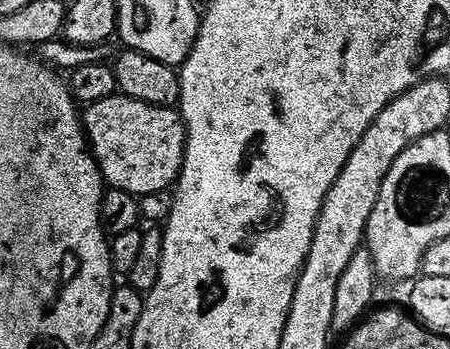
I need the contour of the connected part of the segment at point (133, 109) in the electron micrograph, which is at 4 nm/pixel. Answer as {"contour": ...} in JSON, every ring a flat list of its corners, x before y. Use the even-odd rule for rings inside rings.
{"contour":[[124,96,99,100,84,107,83,134,91,147,92,157,96,161,102,179,112,189,142,196,141,194,161,194,176,183,177,175,181,172,181,161,185,158,185,128,176,109,149,106,145,102]]}

